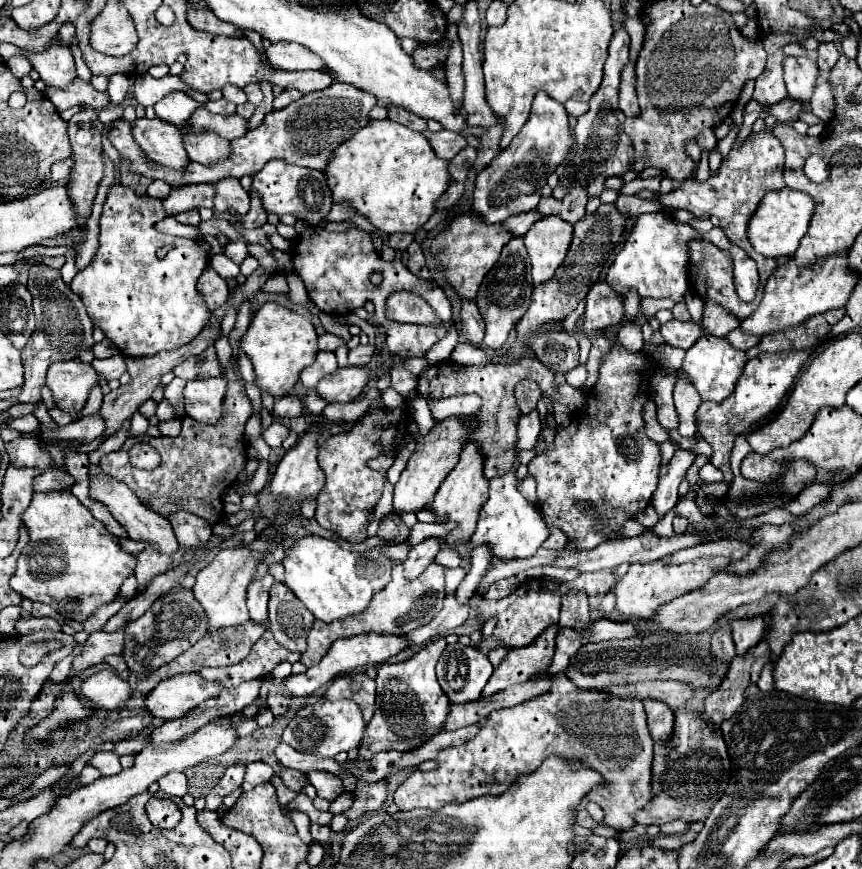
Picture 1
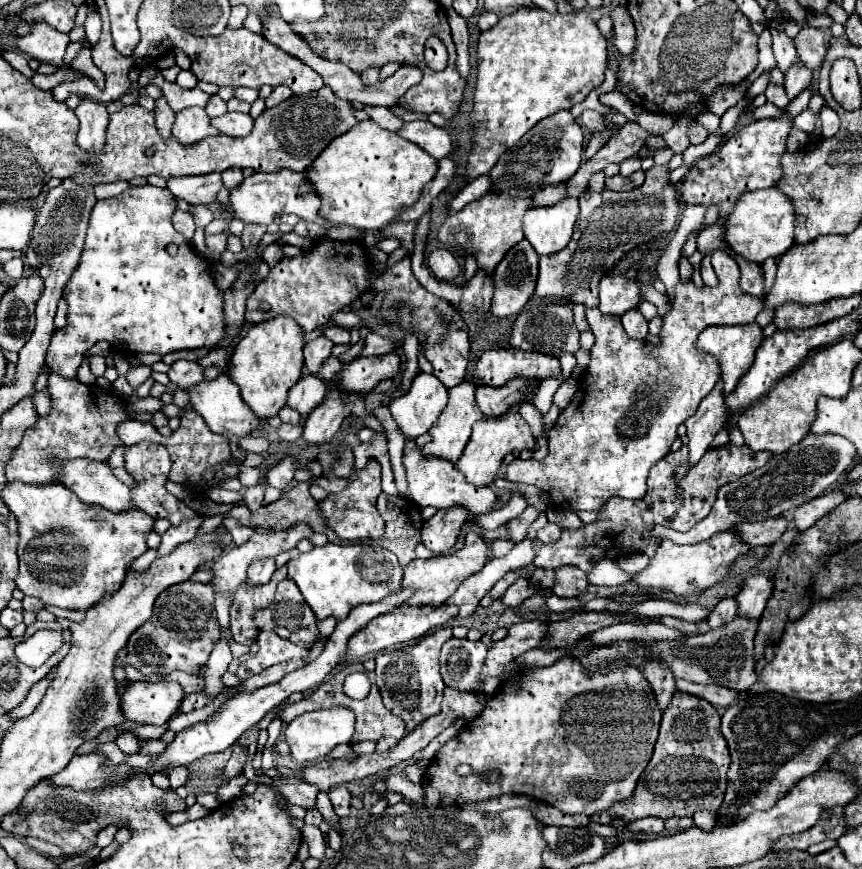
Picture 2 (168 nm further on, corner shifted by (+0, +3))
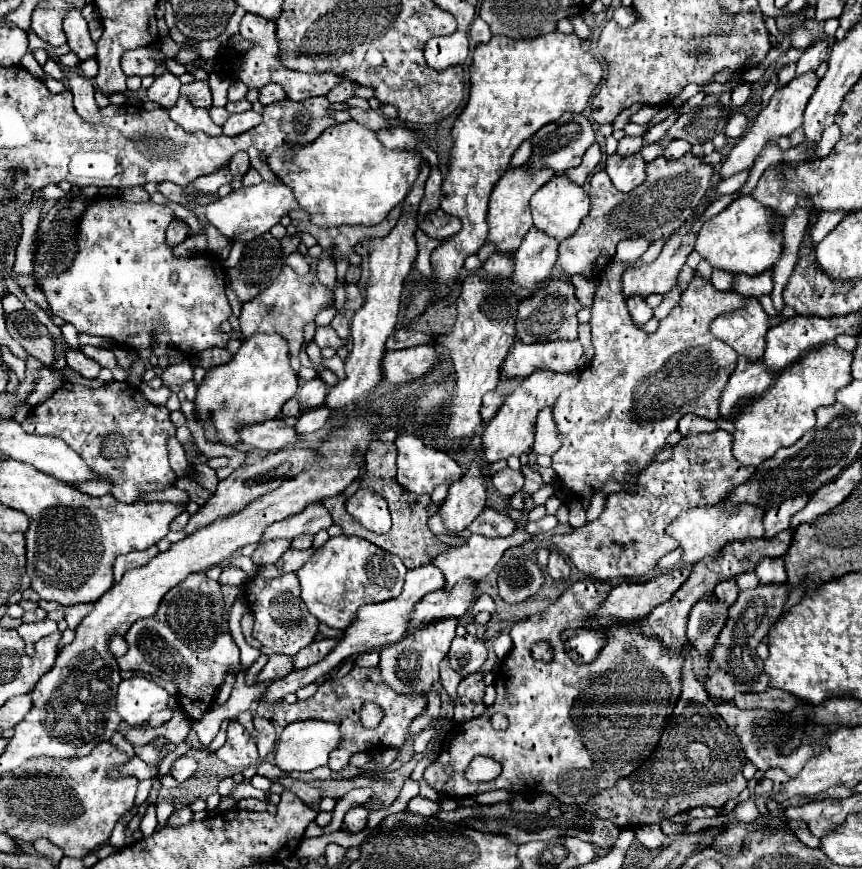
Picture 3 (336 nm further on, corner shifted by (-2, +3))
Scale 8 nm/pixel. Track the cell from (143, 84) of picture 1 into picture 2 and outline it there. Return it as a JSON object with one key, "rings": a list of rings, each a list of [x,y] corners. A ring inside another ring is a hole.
{"rings":[[[182,70],[182,72],[178,74],[178,78],[176,78],[176,84],[178,84],[180,88],[196,88],[198,78],[196,78],[190,70]]]}

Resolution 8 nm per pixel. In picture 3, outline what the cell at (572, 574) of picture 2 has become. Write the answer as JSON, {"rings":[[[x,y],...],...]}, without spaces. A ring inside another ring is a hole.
{"rings":[[[550,550],[550,560],[548,560],[546,572],[550,574],[550,578],[554,582],[562,582],[562,580],[568,580],[570,578],[572,566],[560,554],[554,554],[554,550]]]}

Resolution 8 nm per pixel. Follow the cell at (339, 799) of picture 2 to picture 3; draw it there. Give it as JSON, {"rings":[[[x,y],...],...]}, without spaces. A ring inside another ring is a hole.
{"rings":[[[354,806],[346,812],[344,816],[344,824],[348,826],[348,830],[354,834],[354,832],[360,832],[364,826],[366,826],[366,818],[368,818],[368,810],[364,806]]]}

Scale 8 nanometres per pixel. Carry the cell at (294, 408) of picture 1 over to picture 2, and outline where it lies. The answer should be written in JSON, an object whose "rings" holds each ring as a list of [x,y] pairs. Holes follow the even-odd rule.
{"rings":[[[308,374],[290,388],[288,406],[298,410],[302,416],[306,416],[324,400],[324,396],[326,396],[326,384],[322,384],[318,376]]]}

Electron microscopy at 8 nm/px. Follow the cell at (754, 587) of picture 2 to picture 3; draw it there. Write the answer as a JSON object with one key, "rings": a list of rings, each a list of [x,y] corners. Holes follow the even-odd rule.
{"rings":[[[764,558],[756,566],[756,576],[760,584],[784,584],[786,582],[786,570],[782,566],[782,558]]]}

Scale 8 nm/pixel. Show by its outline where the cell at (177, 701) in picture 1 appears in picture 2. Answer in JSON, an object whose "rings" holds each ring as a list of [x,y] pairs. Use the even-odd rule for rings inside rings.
{"rings":[[[128,682],[122,694],[126,720],[162,726],[178,710],[182,688],[178,682]]]}

